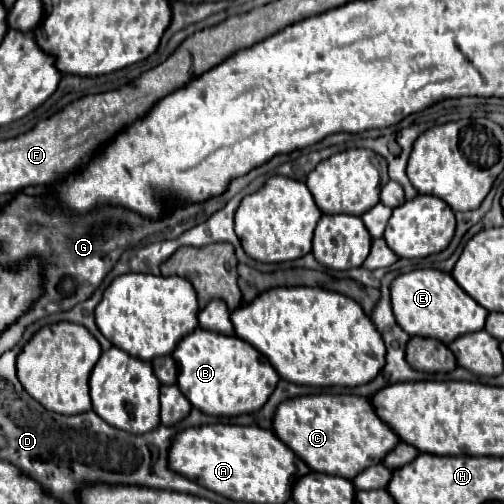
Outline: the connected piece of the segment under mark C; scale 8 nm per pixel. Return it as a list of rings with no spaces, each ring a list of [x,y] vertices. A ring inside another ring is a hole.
[[[314,394],[290,398],[276,408],[272,418],[272,430],[300,460],[310,466],[310,470],[332,476],[344,476],[348,480],[364,468],[380,462],[398,444],[396,434],[376,416],[374,408],[370,406],[370,400],[354,394]]]

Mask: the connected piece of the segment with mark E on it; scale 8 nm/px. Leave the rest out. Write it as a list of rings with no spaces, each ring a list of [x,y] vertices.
[[[434,268],[412,270],[396,276],[390,286],[390,302],[394,318],[406,334],[436,338],[444,344],[450,344],[468,332],[482,330],[488,314],[478,302],[472,302],[472,298],[456,284],[450,274]]]

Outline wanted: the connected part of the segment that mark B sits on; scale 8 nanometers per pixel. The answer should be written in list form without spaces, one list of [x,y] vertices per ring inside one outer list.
[[[196,328],[184,336],[172,352],[172,358],[180,370],[180,392],[194,408],[212,416],[238,416],[260,410],[278,382],[276,370],[254,346],[238,336],[224,336],[204,328]]]

